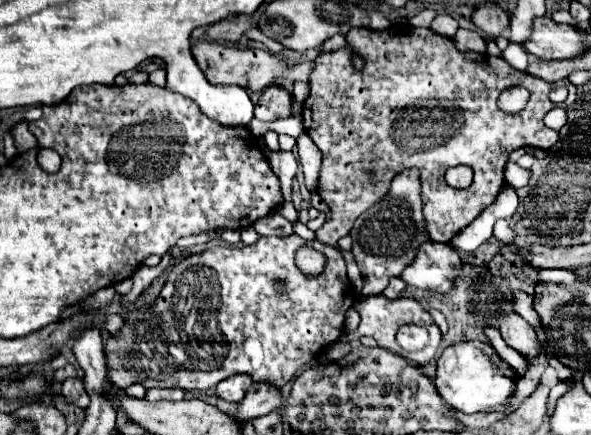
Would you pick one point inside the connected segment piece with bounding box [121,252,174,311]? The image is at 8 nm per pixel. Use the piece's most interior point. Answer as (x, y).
(143, 276)

